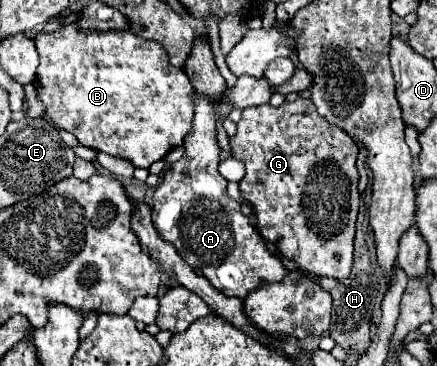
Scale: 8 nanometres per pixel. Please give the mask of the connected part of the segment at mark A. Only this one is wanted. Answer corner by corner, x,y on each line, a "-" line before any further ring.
239,77
233,87
227,87
219,99
203,93
191,95
195,105
193,127
183,139
185,155
173,163
159,187
153,193
153,225
159,235
173,243
177,253
199,271
217,291
227,297
245,299
247,293
265,283
283,281
289,271
285,265
265,247
257,229
249,217
241,215
241,205
227,195
227,181
219,175
219,145
217,145
217,121
229,117
233,109
247,109
263,105
271,99
271,87
263,79

